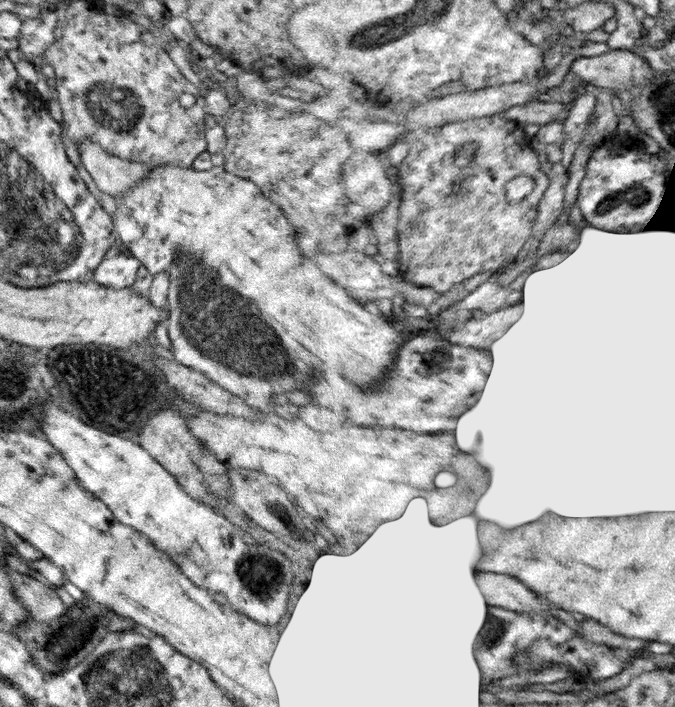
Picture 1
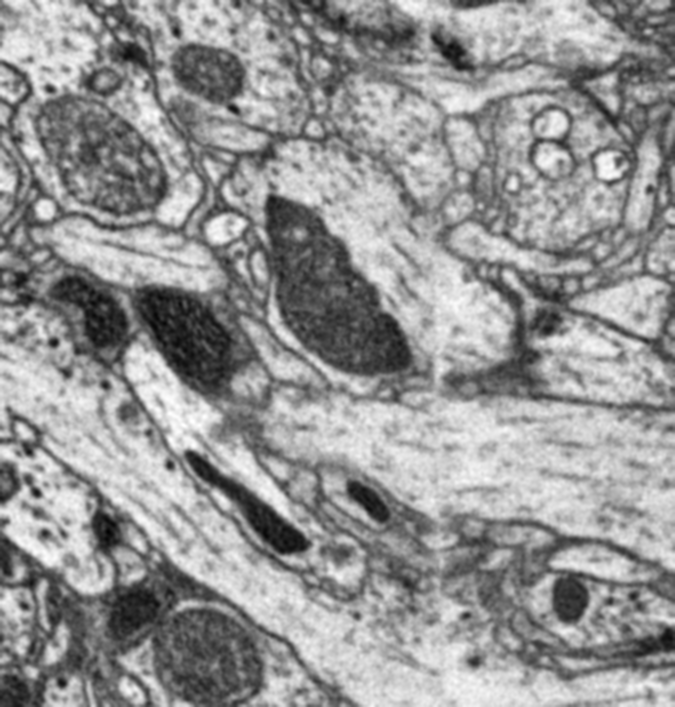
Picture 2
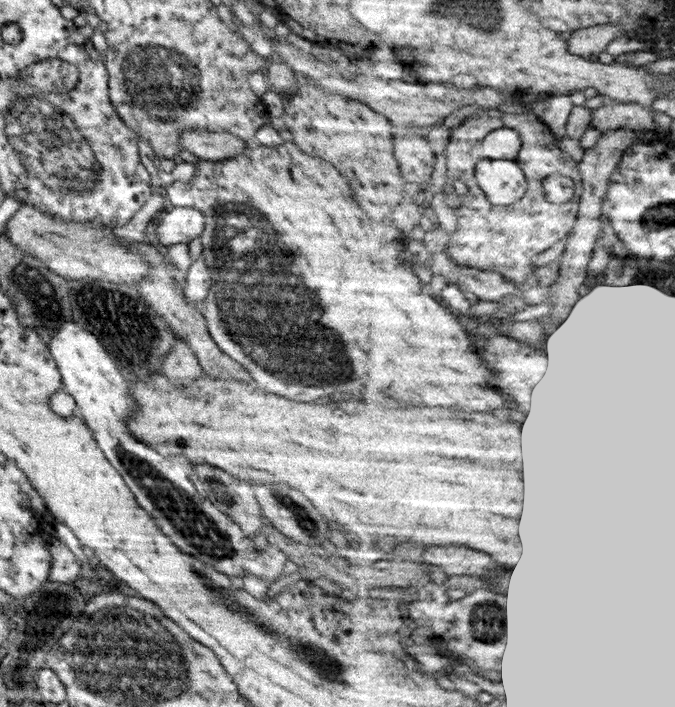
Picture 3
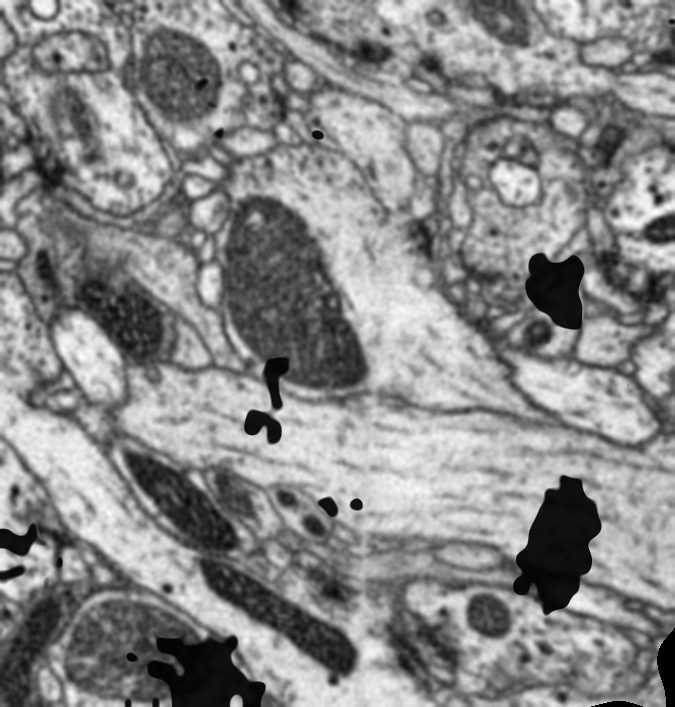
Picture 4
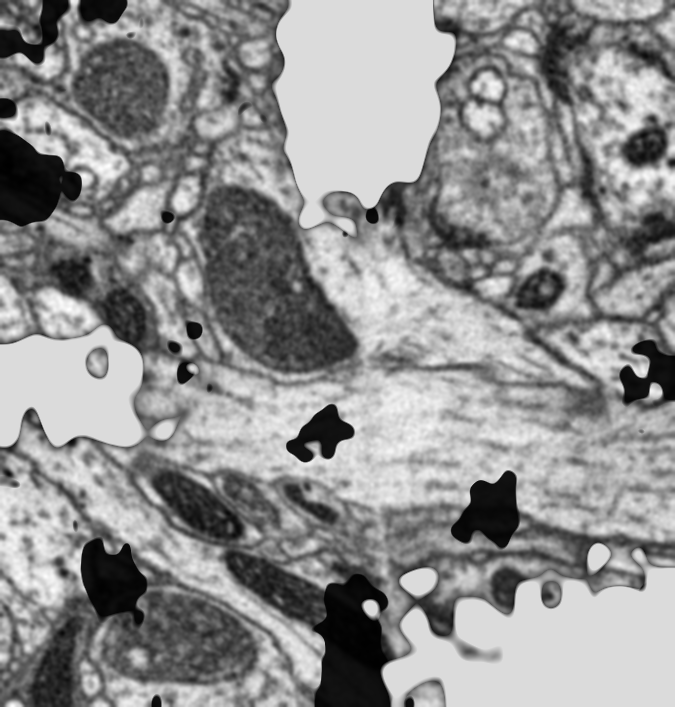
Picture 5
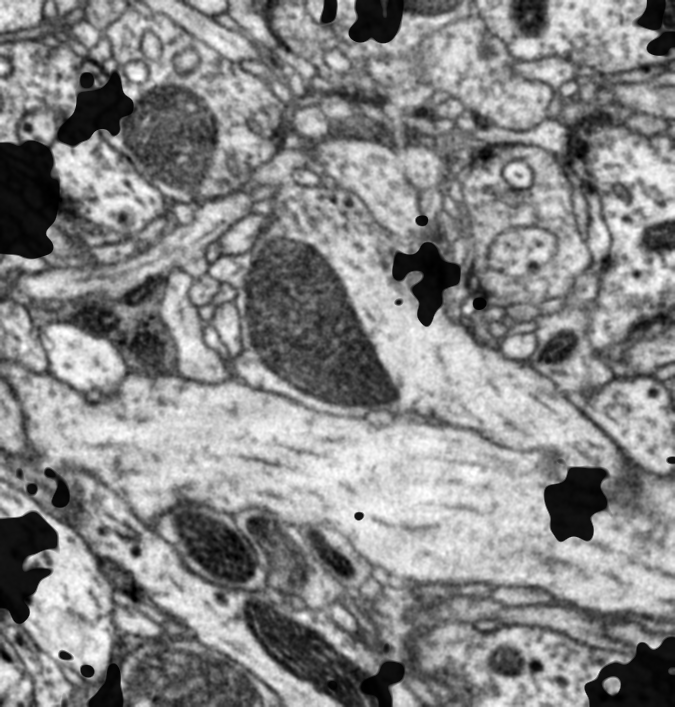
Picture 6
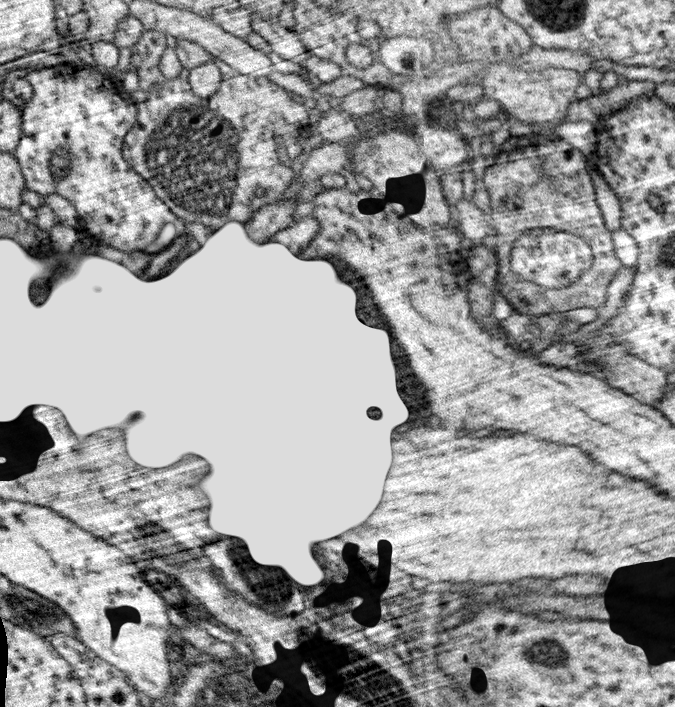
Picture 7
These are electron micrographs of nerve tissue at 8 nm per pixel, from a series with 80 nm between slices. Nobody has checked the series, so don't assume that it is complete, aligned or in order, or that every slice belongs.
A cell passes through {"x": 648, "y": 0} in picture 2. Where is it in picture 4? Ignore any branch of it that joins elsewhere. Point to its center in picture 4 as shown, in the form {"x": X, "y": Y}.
{"x": 610, "y": 53}

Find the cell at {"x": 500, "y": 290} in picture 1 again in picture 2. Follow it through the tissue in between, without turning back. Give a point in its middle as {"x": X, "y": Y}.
{"x": 472, "y": 240}

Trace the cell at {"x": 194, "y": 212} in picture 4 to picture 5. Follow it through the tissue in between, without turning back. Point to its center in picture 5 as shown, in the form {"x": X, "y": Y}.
{"x": 187, "y": 195}

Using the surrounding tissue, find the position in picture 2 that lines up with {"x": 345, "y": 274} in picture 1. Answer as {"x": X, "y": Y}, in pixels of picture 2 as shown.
{"x": 460, "y": 248}

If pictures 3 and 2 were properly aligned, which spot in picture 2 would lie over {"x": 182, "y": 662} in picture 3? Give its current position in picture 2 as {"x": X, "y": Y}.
{"x": 264, "y": 661}

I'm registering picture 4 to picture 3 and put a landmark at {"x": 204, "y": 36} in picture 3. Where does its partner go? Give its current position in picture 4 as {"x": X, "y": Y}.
{"x": 224, "y": 28}

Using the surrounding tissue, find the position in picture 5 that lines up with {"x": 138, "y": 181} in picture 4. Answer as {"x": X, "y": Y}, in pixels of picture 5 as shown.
{"x": 98, "y": 177}

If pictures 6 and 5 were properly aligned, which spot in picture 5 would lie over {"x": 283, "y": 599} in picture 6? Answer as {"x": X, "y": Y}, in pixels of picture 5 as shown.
{"x": 268, "y": 552}

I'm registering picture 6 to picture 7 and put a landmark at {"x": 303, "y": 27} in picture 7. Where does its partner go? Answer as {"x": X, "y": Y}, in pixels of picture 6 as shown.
{"x": 283, "y": 22}

